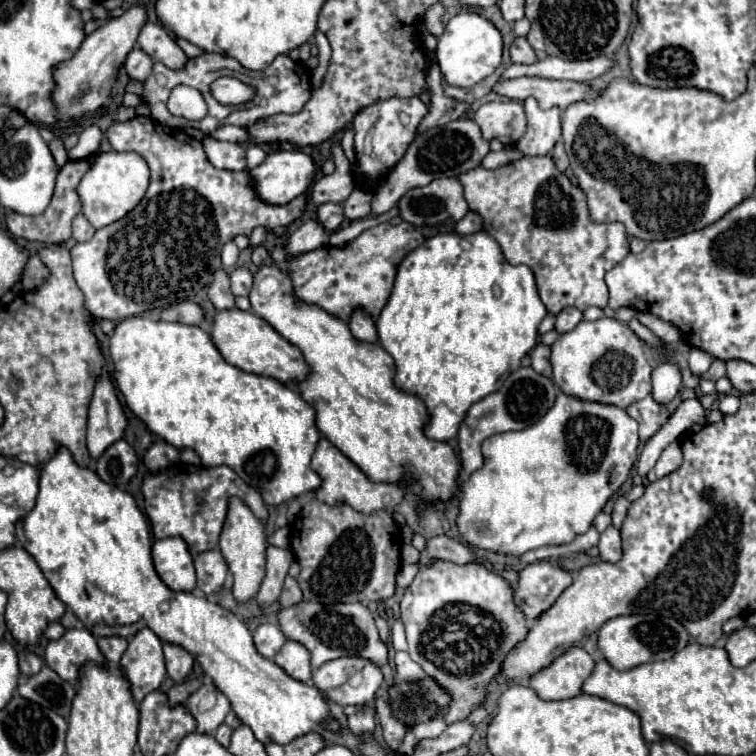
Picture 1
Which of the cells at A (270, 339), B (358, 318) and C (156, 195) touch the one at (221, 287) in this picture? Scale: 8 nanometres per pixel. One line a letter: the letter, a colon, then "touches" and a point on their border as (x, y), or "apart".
A: touches (226, 308)
B: apart
C: touches (211, 278)

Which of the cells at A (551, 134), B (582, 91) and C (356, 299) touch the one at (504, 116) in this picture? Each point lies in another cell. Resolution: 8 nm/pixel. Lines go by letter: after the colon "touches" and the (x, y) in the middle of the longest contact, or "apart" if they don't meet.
A: touches (526, 123)
B: touches (515, 100)
C: apart

